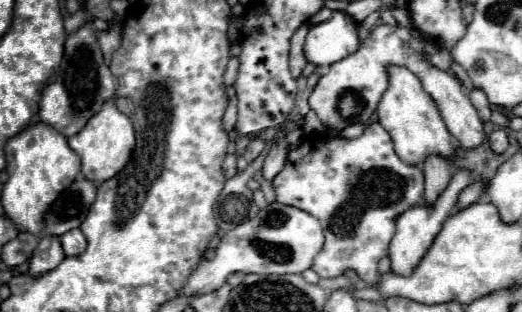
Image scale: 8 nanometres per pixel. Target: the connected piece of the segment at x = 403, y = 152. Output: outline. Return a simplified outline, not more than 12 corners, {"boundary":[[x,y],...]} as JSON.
{"boundary":[[389,65],[377,117],[397,155],[453,157],[435,101],[407,67]]}

